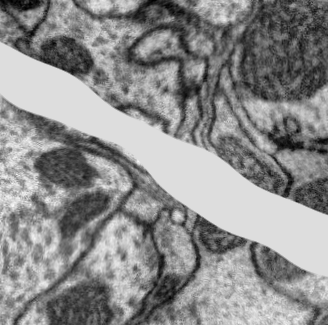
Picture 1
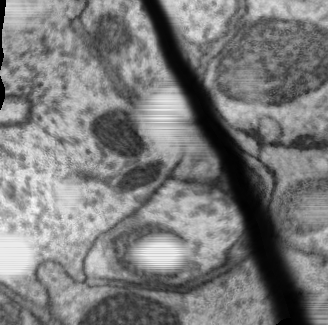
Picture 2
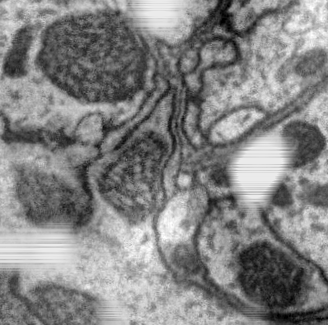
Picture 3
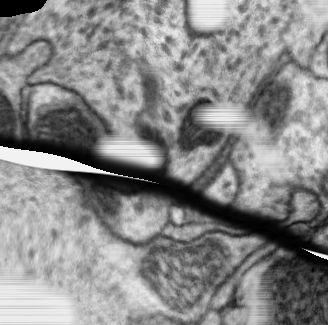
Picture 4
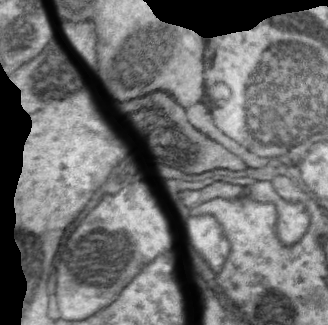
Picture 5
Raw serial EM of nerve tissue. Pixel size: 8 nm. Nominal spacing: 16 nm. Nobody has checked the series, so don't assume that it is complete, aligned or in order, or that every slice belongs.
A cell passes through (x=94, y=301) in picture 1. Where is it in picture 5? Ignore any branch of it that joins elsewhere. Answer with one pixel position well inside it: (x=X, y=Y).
(x=122, y=232)

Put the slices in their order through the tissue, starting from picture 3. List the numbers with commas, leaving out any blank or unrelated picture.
3, 4, 2, 5, 1

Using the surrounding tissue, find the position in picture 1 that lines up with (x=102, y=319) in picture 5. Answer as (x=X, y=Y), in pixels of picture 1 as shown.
(x=16, y=306)

